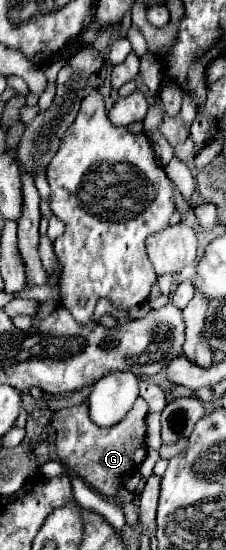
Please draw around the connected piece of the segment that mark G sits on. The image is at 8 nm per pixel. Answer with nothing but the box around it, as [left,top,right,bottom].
[53,398,149,498]

